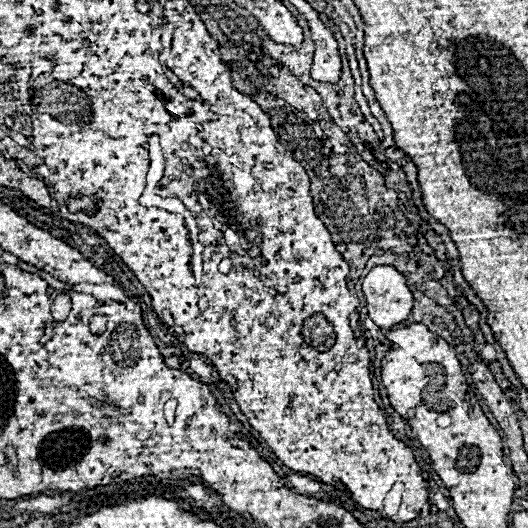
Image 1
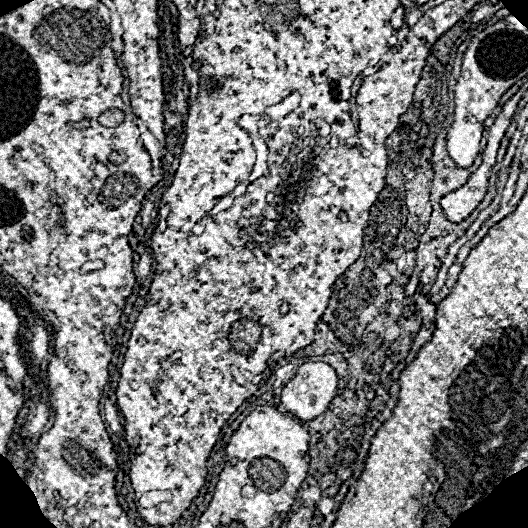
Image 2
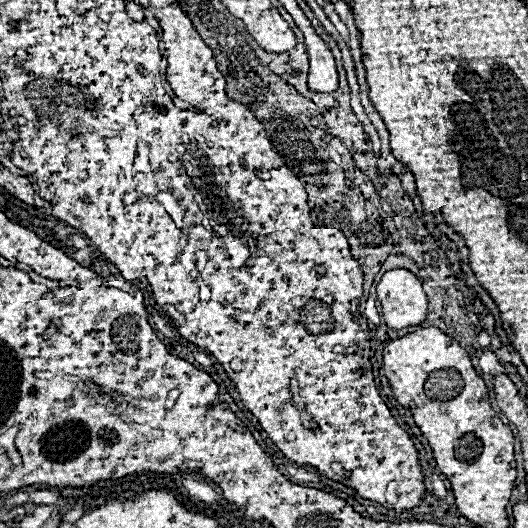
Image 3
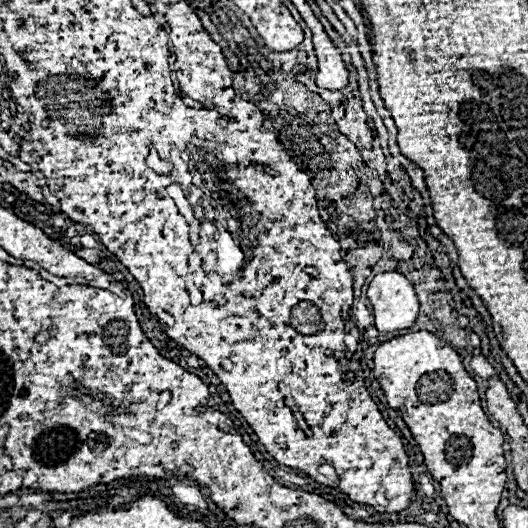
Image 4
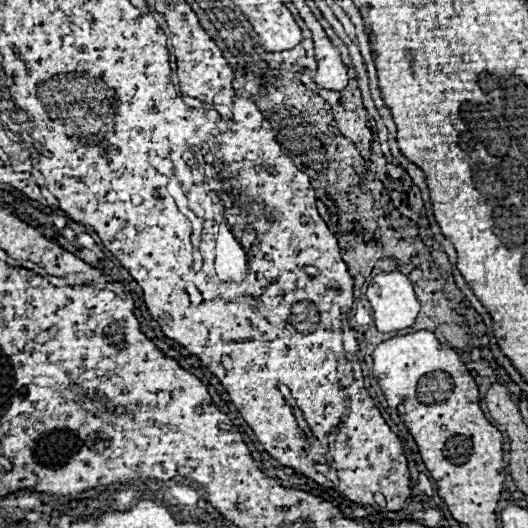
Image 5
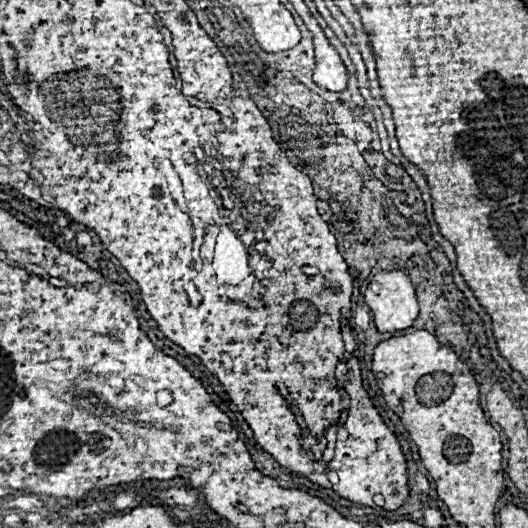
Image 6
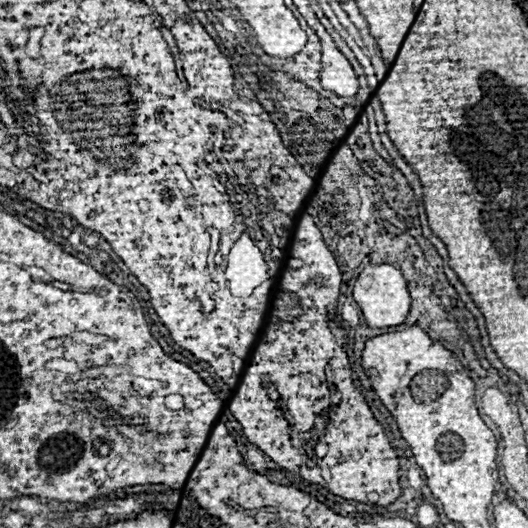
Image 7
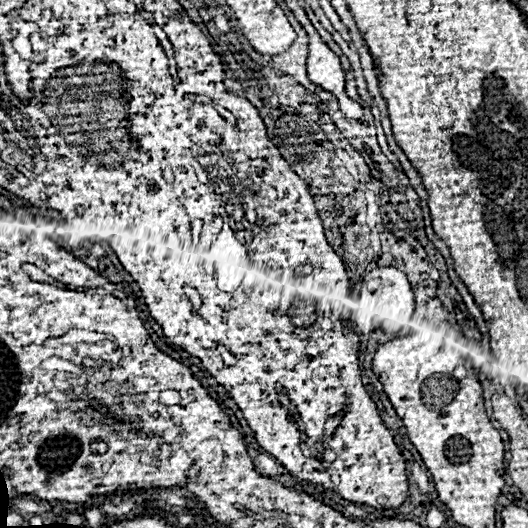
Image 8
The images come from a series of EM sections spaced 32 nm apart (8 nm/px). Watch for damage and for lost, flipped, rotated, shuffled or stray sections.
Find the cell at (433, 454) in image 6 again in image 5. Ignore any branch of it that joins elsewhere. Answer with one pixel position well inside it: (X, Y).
(418, 361)

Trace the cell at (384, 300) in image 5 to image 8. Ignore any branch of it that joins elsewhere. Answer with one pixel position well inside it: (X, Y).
(386, 296)

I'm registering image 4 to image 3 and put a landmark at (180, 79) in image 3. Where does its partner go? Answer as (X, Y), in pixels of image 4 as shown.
(189, 76)

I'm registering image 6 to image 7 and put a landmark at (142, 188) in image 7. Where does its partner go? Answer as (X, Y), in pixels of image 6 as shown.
(132, 183)

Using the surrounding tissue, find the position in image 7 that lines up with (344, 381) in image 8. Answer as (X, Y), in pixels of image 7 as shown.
(330, 375)

